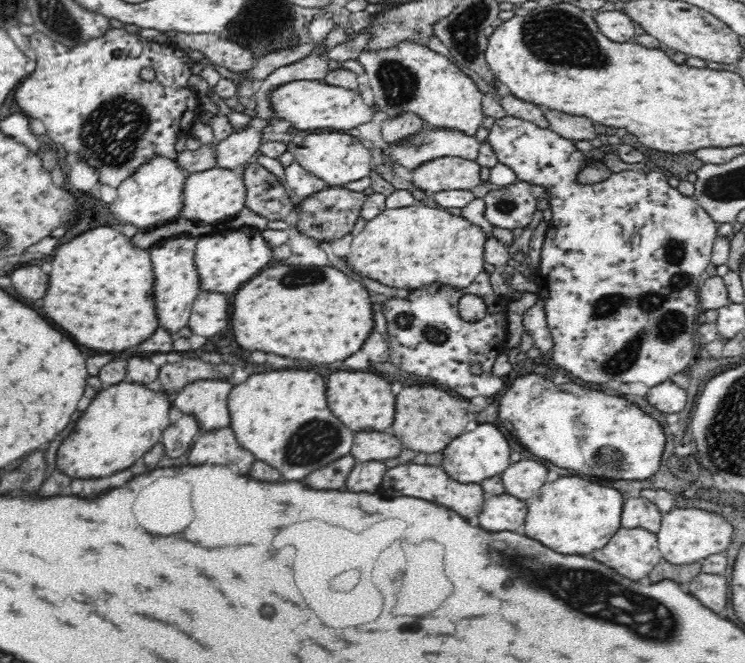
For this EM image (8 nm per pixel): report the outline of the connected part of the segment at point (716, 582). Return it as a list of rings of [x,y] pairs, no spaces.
[[[698,574],[690,582],[690,592],[708,608],[724,610],[728,604],[728,584],[724,576],[718,574]]]

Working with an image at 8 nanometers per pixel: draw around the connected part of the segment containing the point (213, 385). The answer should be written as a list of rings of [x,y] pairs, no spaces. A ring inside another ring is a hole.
[[[200,379],[184,386],[171,406],[194,415],[200,433],[224,428],[231,424],[227,403],[232,387],[226,380]]]

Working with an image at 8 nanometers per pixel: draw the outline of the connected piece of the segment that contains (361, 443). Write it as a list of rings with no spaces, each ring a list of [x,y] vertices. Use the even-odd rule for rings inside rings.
[[[360,432],[354,435],[352,456],[360,462],[396,458],[402,450],[402,442],[388,432]]]

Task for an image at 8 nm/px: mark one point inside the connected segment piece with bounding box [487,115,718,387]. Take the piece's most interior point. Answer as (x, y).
(622, 261)

